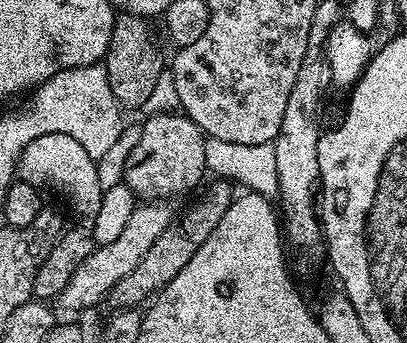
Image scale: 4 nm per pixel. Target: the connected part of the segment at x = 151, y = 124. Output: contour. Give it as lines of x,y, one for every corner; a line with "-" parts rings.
179,111
158,112
148,117
144,133
137,138
136,145
129,150
128,157
124,160
122,180
141,201
168,202
171,201
171,196
180,196
183,192
190,191
206,176
206,137
190,117

